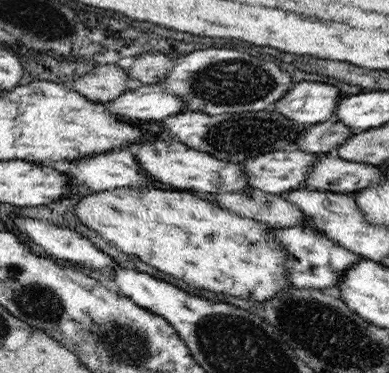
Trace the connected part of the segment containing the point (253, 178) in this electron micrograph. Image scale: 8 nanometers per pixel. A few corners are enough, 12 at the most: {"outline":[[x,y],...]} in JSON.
{"outline":[[273,151],[242,161],[253,189],[303,185],[321,154]]}

